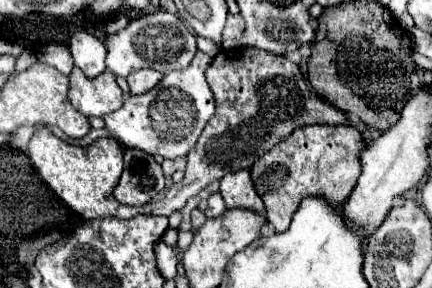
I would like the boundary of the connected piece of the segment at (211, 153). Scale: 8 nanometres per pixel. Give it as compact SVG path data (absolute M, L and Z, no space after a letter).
M222 50L208 66L206 82L216 100L216 114L208 120L208 126L202 130L196 146L186 156L188 166L184 172L184 182L176 188L170 188L162 202L148 204L150 214L170 216L174 210L182 210L182 206L206 186L220 180L228 172L250 168L262 154L266 154L272 146L300 126L350 124L344 112L324 102L310 88L298 64L268 50Z

